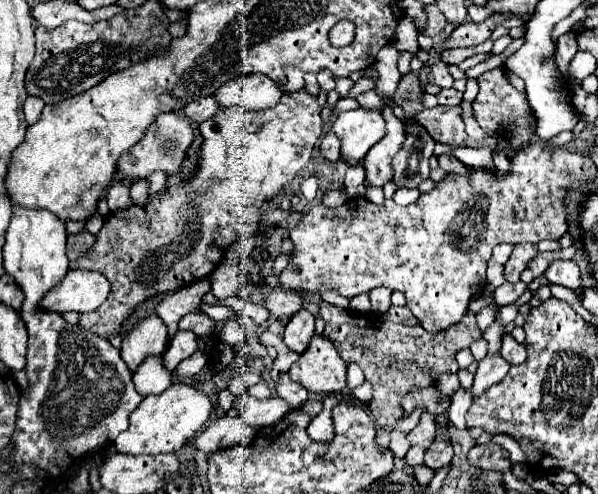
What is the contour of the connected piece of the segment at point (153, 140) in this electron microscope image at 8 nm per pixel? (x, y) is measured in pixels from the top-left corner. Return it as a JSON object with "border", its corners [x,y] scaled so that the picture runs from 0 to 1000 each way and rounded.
{"border":[[[274,227],[274,231],[261,235],[261,243],[244,259],[237,283],[227,287],[214,308],[207,308],[201,316],[197,344],[217,364],[244,360],[258,344],[291,352],[301,344],[301,328],[304,328],[314,296],[321,291],[321,279],[324,279],[324,267],[318,259],[318,247],[308,235],[294,235],[291,227]]]}

